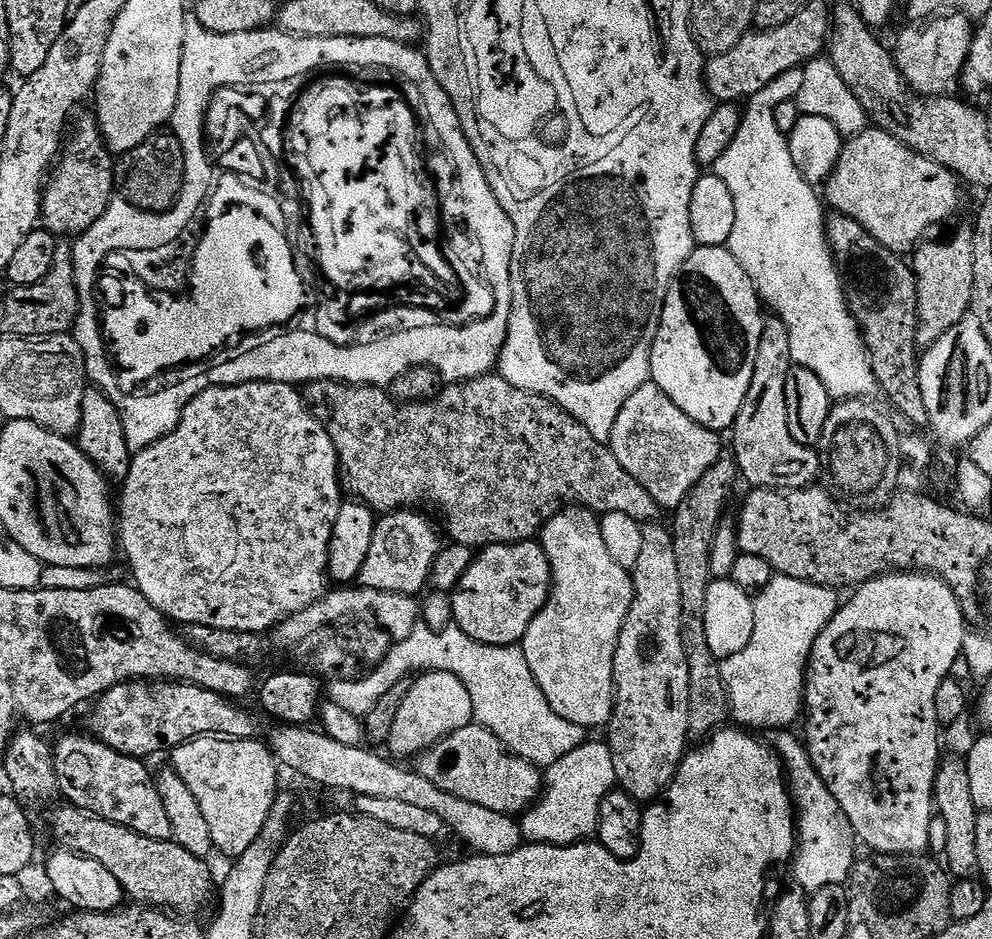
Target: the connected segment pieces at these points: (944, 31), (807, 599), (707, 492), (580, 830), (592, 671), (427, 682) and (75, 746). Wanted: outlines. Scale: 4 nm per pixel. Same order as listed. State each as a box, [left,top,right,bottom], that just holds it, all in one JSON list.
[[892,13,974,95],[720,574,838,730],[671,459,738,582],[519,743,617,846],[522,506,632,729],[386,672,473,757],[54,735,171,840]]

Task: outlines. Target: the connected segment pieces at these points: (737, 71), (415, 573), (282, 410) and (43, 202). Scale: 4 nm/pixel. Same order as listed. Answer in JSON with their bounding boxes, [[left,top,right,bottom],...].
[[704,2,830,104],[358,510,442,594],[118,380,342,634],[40,136,114,238]]

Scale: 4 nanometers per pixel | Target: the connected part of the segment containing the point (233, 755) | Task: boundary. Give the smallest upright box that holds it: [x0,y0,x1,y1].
[170,736,278,858]

